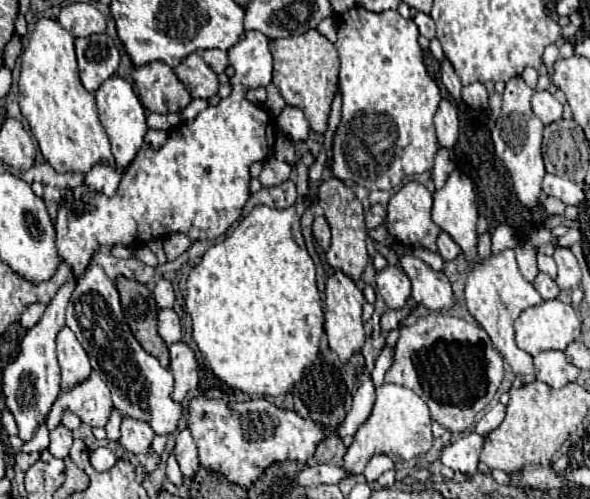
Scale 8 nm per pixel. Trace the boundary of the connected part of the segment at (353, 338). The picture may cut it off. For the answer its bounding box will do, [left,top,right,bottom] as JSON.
[325,270,365,362]

